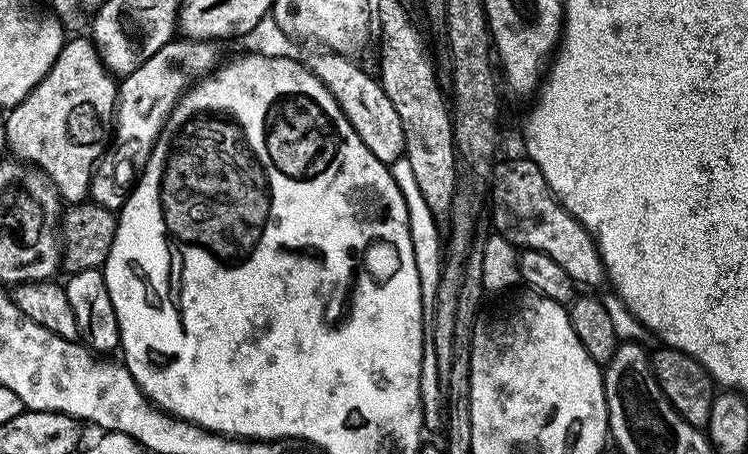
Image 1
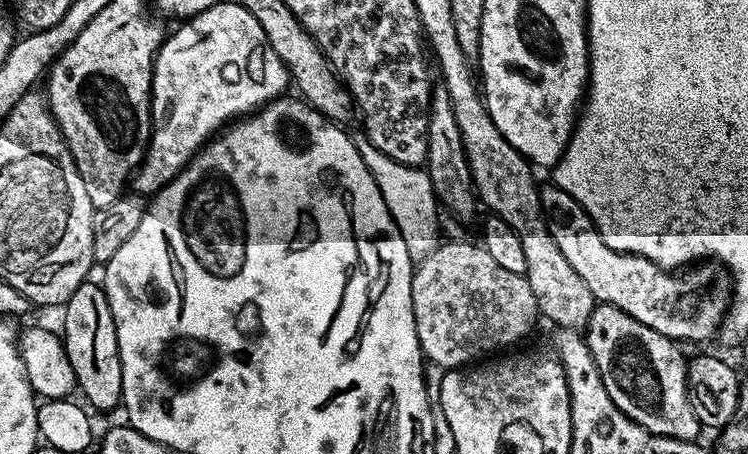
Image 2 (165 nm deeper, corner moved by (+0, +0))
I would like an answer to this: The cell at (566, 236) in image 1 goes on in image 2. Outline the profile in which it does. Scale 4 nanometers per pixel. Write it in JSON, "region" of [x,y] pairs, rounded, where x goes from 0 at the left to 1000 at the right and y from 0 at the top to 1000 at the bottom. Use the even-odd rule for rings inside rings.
{"region":[[[742,410],[722,414],[722,454],[738,509],[741,533],[757,559],[757,577],[773,595],[773,612],[789,630],[789,648],[803,670],[818,670],[826,683],[853,700],[858,718],[880,727],[897,749],[947,749],[959,738],[963,711],[979,672],[979,604],[967,581],[947,568],[913,595],[894,597],[857,564],[828,555],[802,522],[786,465],[757,419]]]}

